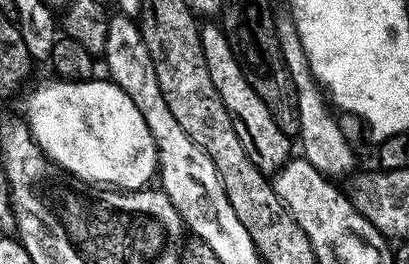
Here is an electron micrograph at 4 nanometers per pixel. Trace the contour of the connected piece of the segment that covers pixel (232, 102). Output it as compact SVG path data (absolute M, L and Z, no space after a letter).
M204 25L200 30L200 42L206 55L206 65L210 67L210 77L214 79L214 87L234 123L234 131L240 133L242 147L246 147L246 155L250 155L250 163L258 167L266 175L276 175L288 164L293 156L289 134L278 127L276 117L266 107L262 95L254 91L250 79L246 79L244 67L234 48L233 42L216 25Z

